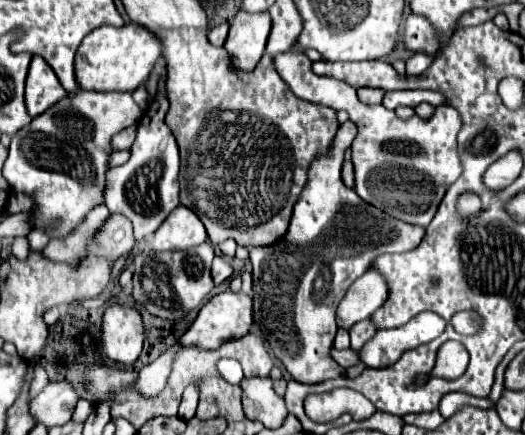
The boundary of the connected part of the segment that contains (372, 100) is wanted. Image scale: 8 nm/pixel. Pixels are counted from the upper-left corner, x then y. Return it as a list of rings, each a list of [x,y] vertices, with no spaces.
[[[359,88],[357,94],[359,94],[359,100],[363,104],[381,104],[385,92],[383,90],[375,90],[375,88]]]

